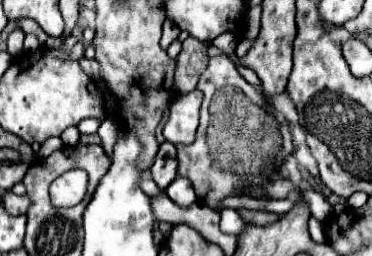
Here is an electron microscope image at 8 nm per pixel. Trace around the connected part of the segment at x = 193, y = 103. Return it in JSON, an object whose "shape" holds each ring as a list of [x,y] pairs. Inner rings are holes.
{"shape":[[[198,89],[178,95],[170,105],[170,119],[164,125],[166,141],[180,145],[180,143],[194,143],[196,129],[198,129],[198,109],[202,103],[202,93]]]}

